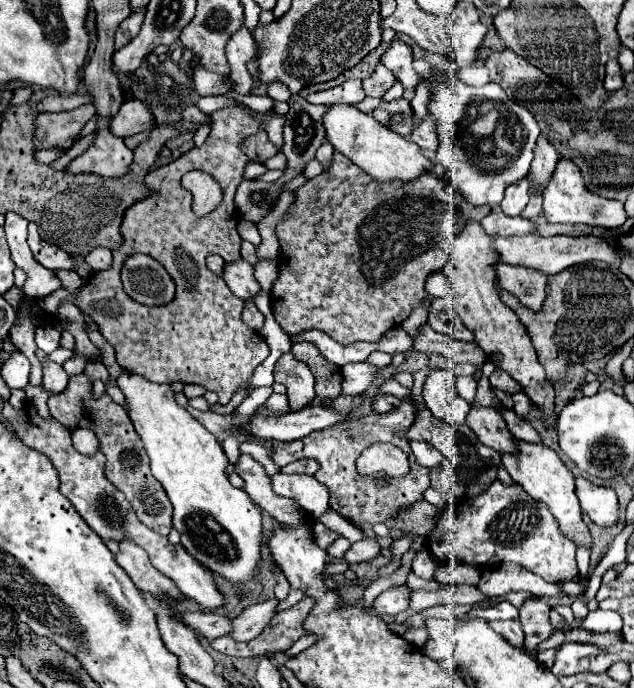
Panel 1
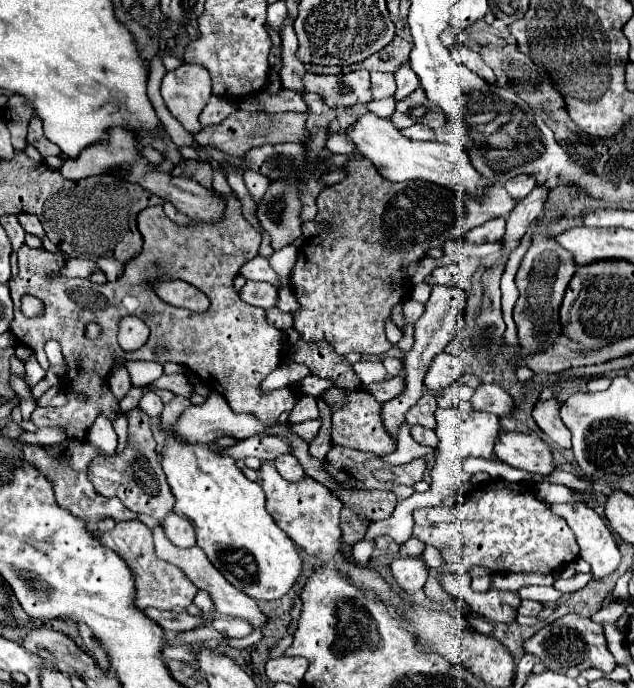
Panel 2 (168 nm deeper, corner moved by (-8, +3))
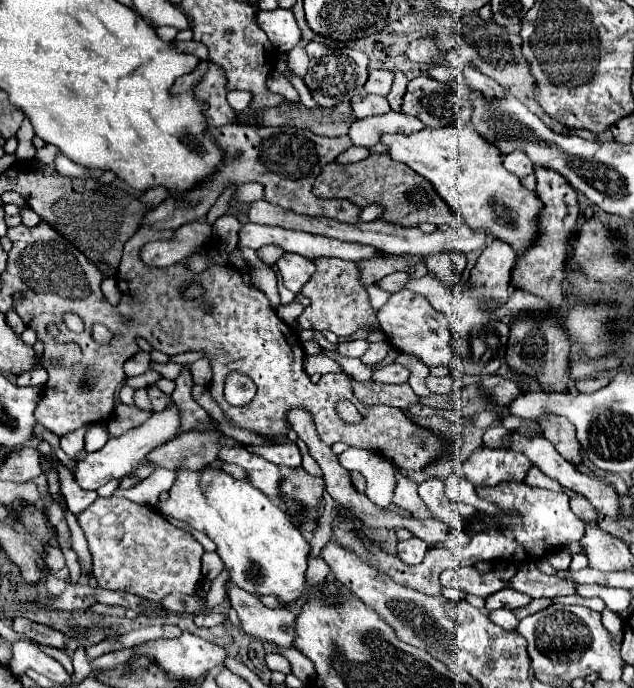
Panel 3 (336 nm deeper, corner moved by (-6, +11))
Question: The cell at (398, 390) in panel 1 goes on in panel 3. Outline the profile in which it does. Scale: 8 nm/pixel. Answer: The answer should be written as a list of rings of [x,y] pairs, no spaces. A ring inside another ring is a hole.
[[[351,339],[351,341],[343,341],[337,351],[347,357],[361,357],[367,351],[367,345],[369,343],[365,339]]]

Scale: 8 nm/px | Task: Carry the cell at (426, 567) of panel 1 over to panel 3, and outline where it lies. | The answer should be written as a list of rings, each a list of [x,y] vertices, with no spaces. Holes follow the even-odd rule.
[[[501,565],[499,569],[487,571],[481,575],[477,567],[457,567],[457,569],[445,569],[441,573],[441,585],[453,587],[461,585],[465,593],[473,593],[479,597],[489,597],[497,589],[507,587],[507,581],[515,575],[515,565]]]

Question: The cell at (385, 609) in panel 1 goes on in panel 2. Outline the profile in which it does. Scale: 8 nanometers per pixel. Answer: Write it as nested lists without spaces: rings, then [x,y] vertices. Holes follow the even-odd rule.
[[[409,557],[395,559],[395,561],[391,563],[391,573],[393,573],[393,579],[397,581],[397,585],[399,585],[409,597],[413,597],[415,593],[423,591],[423,585],[425,585],[425,581],[427,581],[425,565],[423,565],[423,561],[419,561],[419,559],[409,559]]]

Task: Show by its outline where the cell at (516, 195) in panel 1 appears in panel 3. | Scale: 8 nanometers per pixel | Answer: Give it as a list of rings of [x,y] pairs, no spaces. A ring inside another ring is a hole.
[[[513,151],[513,153],[509,153],[509,155],[505,155],[503,157],[503,167],[507,169],[507,171],[511,171],[511,173],[515,173],[517,177],[525,177],[525,175],[531,175],[533,173],[533,163],[531,163],[531,159],[525,155],[525,153],[521,153],[521,151]]]

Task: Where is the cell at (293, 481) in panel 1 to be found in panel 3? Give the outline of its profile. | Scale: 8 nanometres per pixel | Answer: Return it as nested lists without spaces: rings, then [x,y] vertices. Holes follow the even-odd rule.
[[[285,443],[285,445],[273,445],[273,447],[255,447],[255,453],[265,457],[267,461],[275,465],[285,465],[285,467],[299,467],[301,465],[301,453],[295,443]]]

